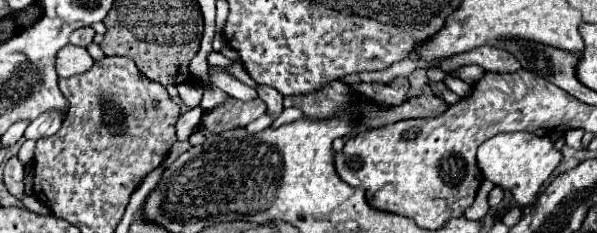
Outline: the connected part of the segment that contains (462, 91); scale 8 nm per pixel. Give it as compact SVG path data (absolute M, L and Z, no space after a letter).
M448 77L444 81L445 85L460 97L466 97L470 94L472 88L460 79Z

